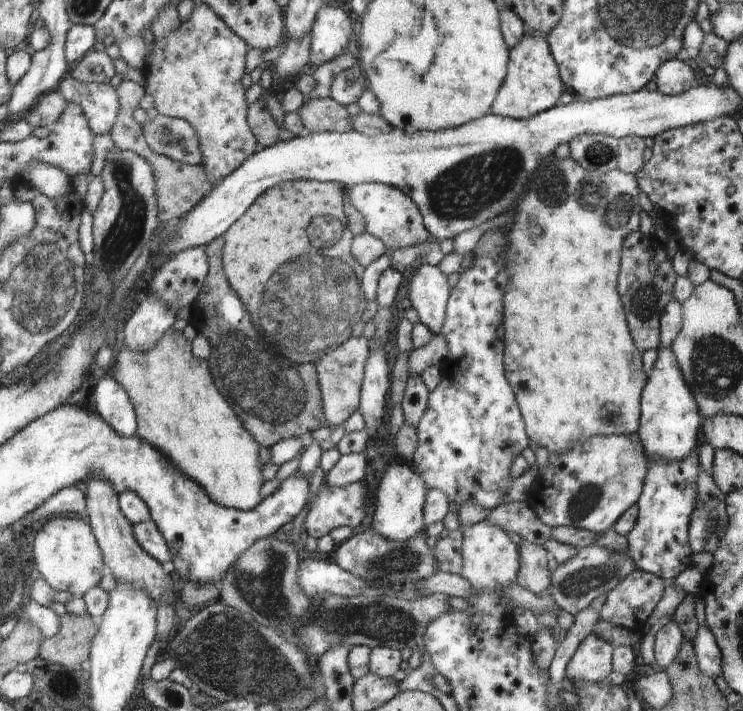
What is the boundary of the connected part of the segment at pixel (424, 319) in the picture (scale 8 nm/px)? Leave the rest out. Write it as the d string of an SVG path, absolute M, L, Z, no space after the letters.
M421 265L410 278L408 296L412 309L416 310L420 323L433 335L440 334L446 318L446 300L448 284L446 276L438 265Z

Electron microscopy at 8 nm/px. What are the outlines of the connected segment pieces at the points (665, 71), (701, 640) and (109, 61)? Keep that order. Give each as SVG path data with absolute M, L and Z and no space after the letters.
M677 59L664 62L654 77L657 91L664 95L680 95L694 84L694 72L687 63Z
M700 626L692 644L700 671L710 679L720 677L723 672L722 652L706 626Z
M91 51L70 75L87 84L110 83L118 74L116 60L106 52Z

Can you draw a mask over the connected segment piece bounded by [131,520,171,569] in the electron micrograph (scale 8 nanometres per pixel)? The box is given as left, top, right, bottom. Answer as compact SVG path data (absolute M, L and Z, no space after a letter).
M150 520L139 524L132 524L136 543L148 552L150 556L158 560L166 568L171 566L171 555L162 534L158 531L156 524Z

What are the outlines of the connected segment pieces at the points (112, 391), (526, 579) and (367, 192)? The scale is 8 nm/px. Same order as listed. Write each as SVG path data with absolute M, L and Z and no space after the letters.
M106 376L98 381L92 392L96 398L95 409L105 422L122 437L138 434L139 422L128 390L114 377Z
M528 543L519 546L520 571L517 584L533 594L540 595L550 587L548 555L542 545Z
M360 183L346 189L348 201L364 218L367 231L375 238L382 239L387 249L400 249L426 241L430 232L423 223L422 212L407 195L395 187L375 183Z

